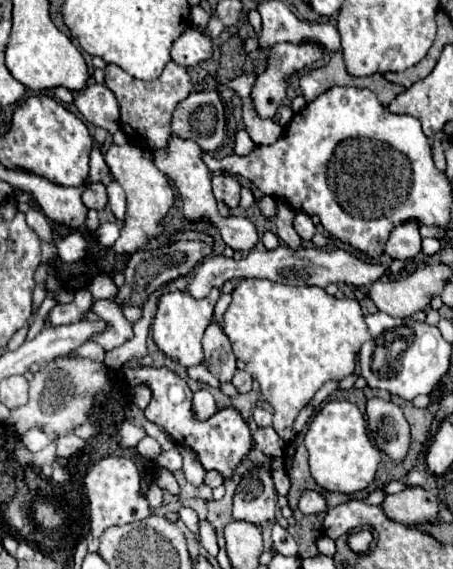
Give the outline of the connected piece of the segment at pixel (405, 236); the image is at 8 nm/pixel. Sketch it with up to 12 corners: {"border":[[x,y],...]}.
{"border":[[419,225],[395,227],[385,245],[391,259],[411,259],[421,251]]}

